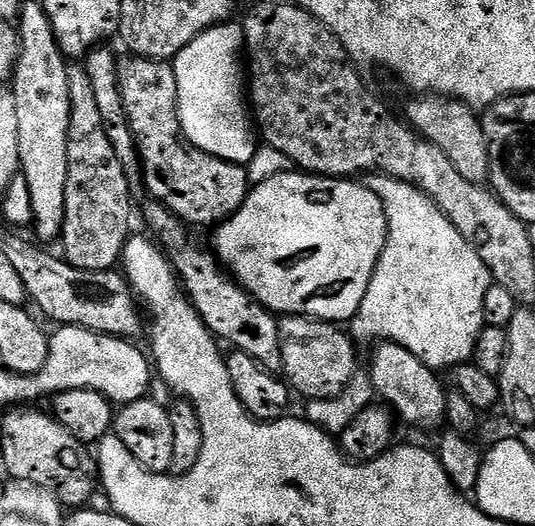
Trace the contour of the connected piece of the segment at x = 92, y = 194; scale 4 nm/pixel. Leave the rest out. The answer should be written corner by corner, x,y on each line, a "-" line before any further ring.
75,61
67,68
69,77
69,177
65,181
65,221
61,244
63,259
71,266
85,271
109,271
122,260
127,240
132,238
131,231
131,187
133,181
121,169
121,160
117,158
117,149
109,142
101,121
93,84
89,82
89,73
82,62

